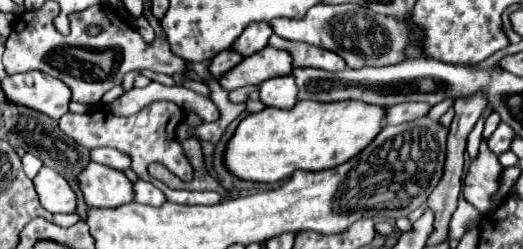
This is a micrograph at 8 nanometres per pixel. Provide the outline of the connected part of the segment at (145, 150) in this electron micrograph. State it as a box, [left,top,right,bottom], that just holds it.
[59,102,221,204]

